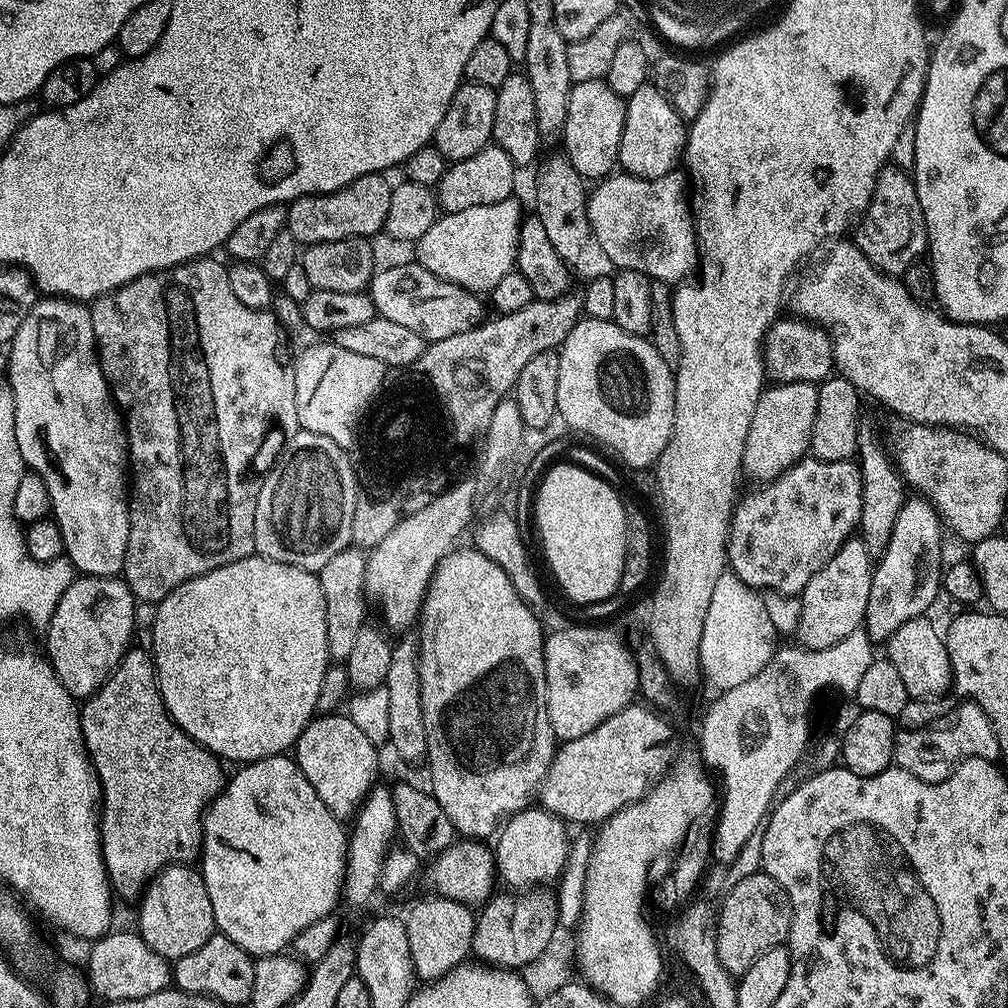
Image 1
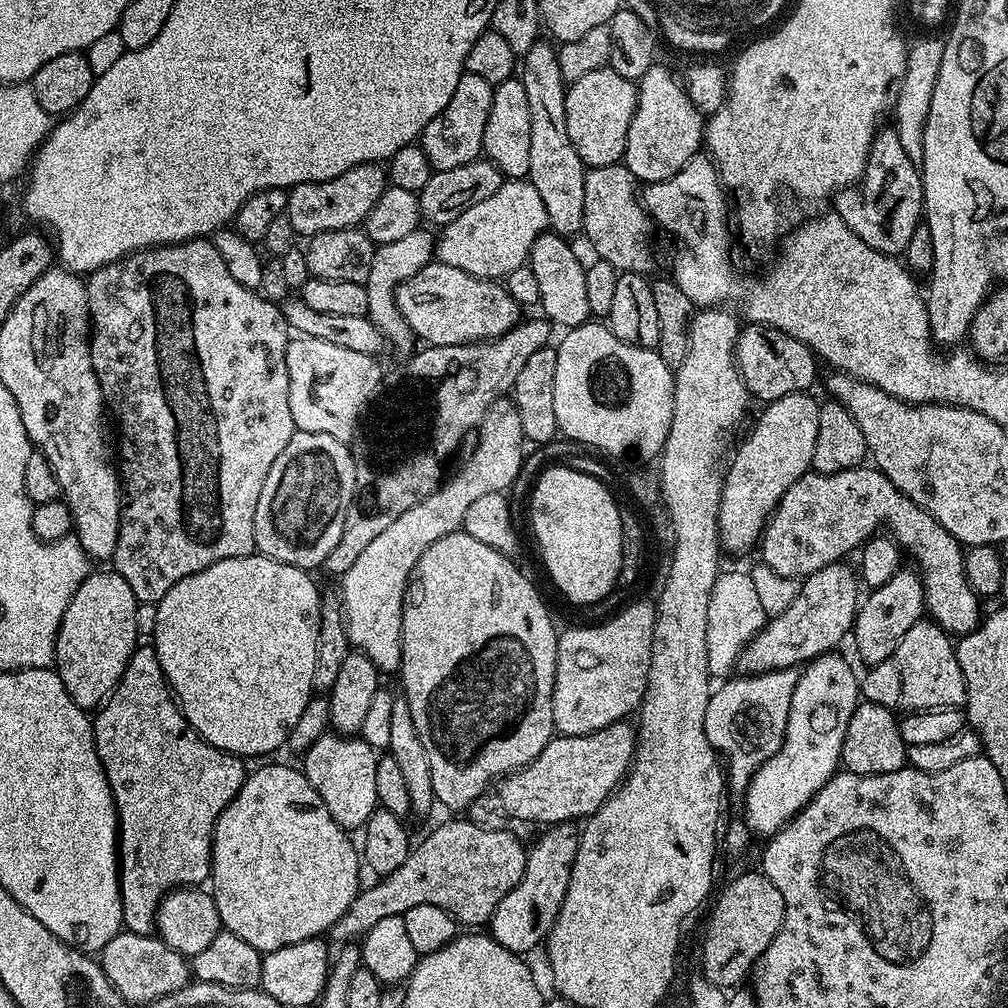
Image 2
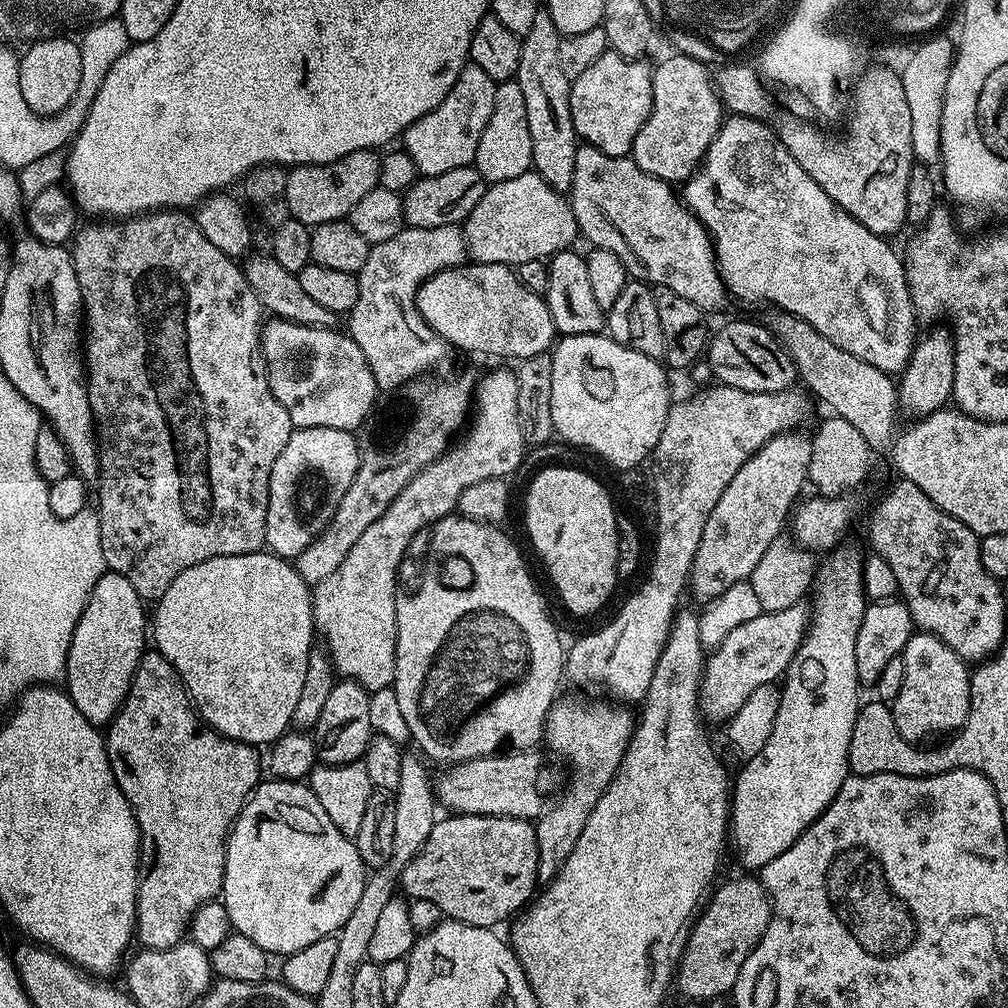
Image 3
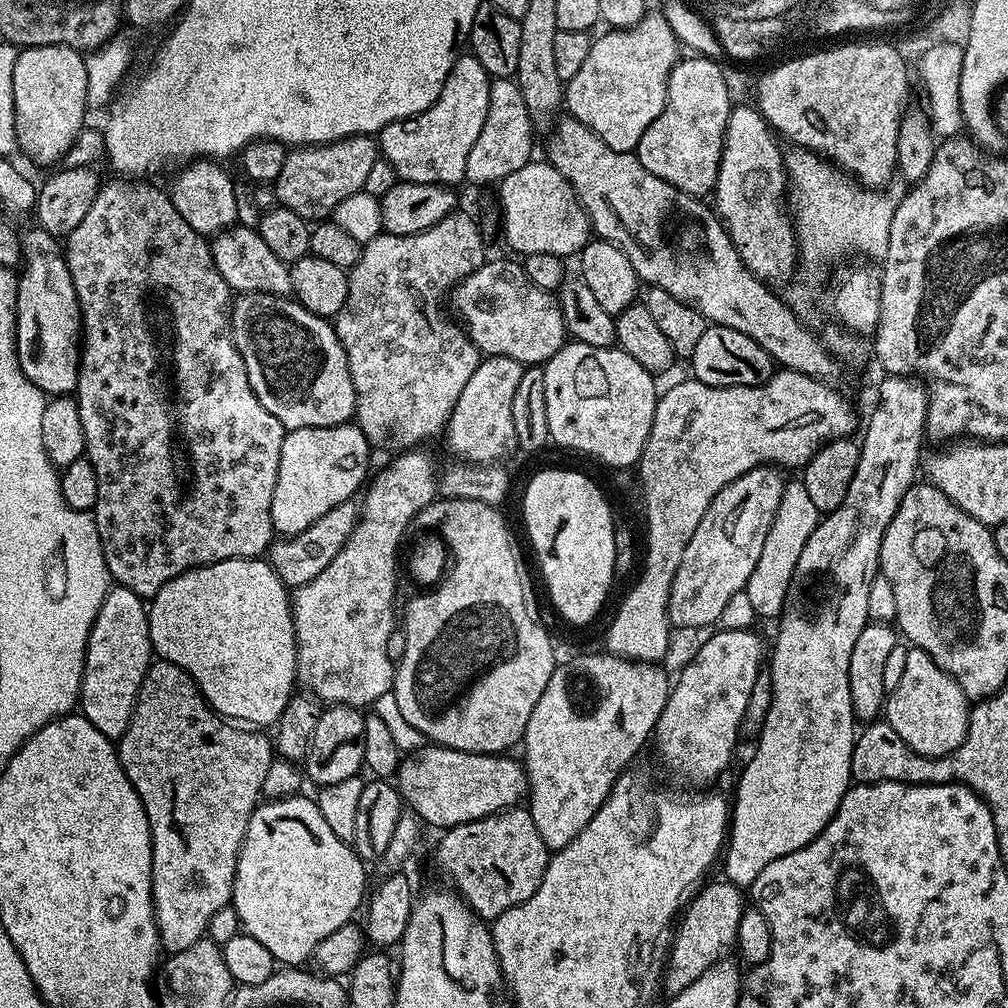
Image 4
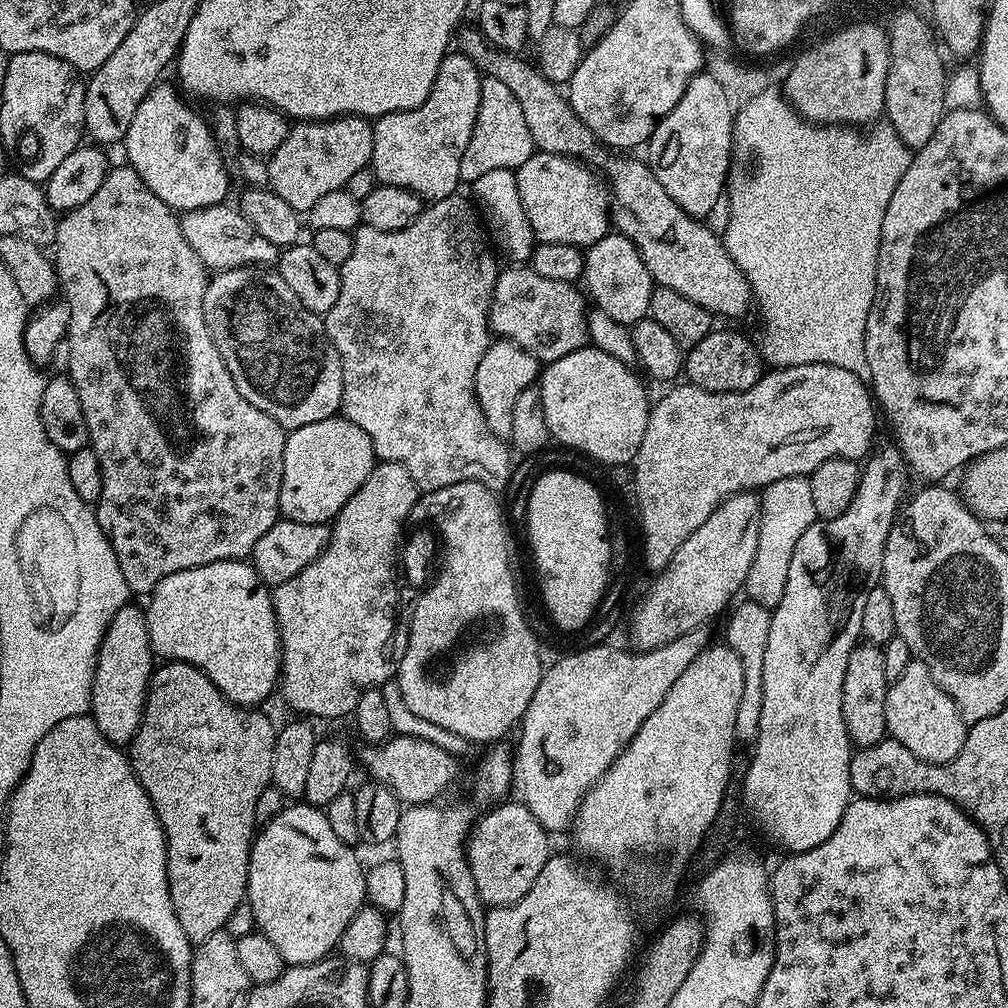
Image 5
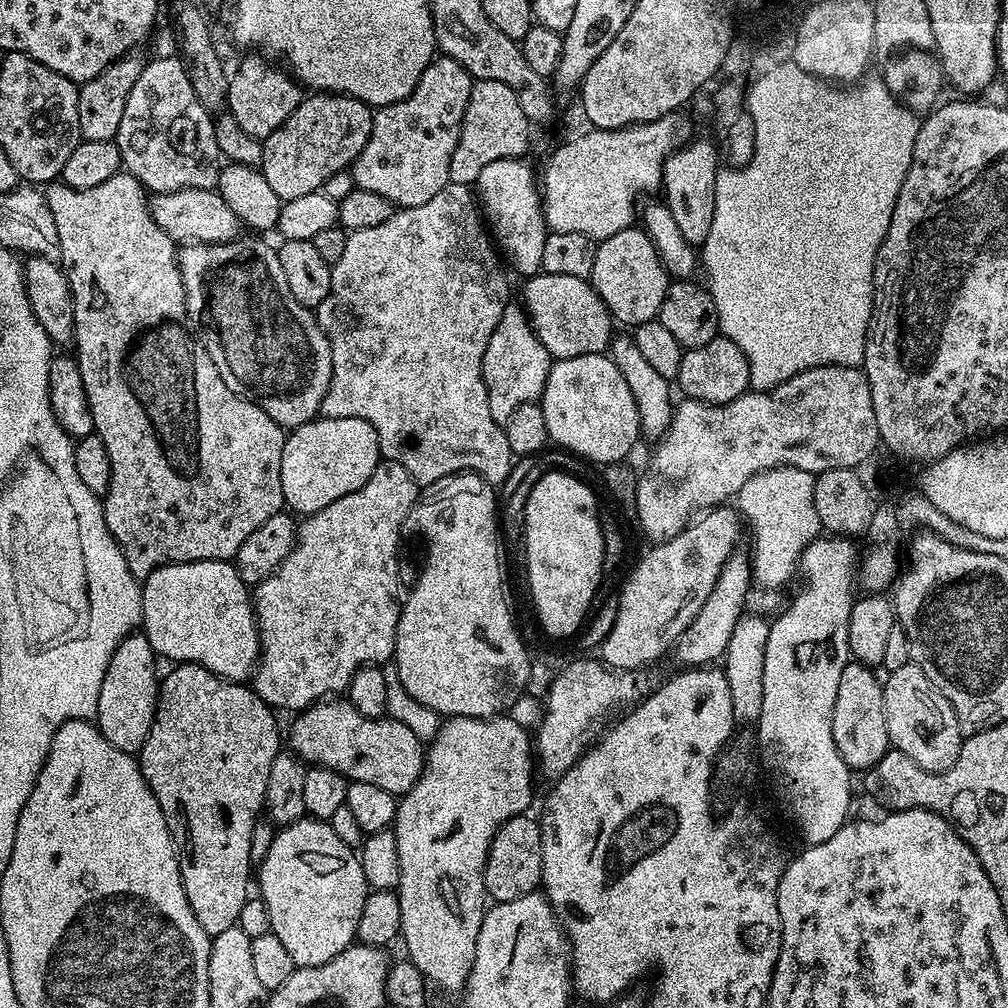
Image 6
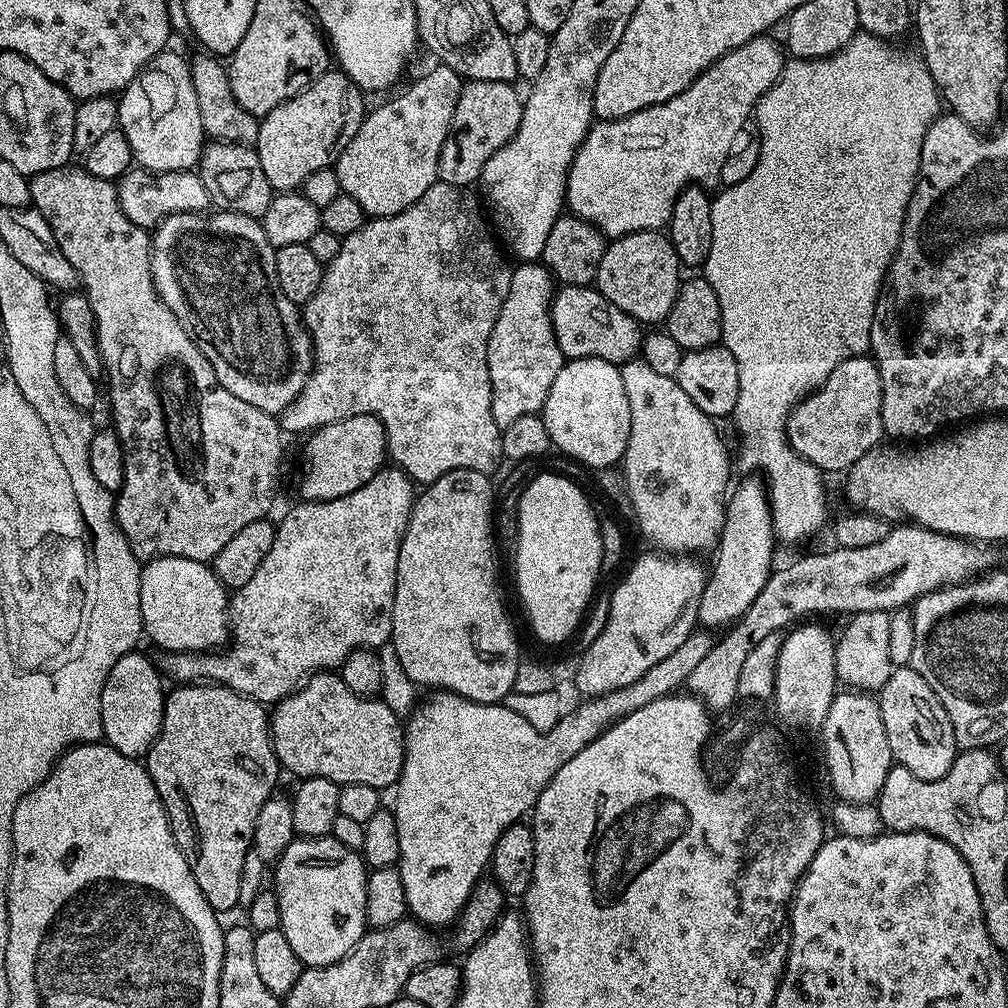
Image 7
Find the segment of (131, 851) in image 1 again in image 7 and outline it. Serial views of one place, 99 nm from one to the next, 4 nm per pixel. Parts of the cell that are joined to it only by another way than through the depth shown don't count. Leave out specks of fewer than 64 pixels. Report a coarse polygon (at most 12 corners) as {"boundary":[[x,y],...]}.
{"boundary":[[164,698],[146,767],[217,914],[282,776],[265,705]]}

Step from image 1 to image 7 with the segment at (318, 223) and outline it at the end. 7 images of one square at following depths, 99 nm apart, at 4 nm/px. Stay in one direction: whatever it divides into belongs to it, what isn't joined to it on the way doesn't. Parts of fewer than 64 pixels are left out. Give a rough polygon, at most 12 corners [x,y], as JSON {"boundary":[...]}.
{"boundary":[[329,70],[259,117],[254,147],[273,193],[331,168],[366,115]]}

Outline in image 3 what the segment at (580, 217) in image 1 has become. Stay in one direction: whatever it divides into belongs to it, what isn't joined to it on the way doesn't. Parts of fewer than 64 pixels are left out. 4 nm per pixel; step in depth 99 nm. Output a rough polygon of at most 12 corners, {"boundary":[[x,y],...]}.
{"boundary":[[540,11],[520,42],[515,82],[532,168],[567,193],[578,137],[560,31]]}

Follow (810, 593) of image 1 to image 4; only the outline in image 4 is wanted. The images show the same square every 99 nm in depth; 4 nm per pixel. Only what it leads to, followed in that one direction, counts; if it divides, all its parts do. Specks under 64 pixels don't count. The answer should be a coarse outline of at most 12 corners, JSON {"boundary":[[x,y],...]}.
{"boundary":[[756,630],[713,631],[656,723],[692,786],[728,768],[766,660]]}

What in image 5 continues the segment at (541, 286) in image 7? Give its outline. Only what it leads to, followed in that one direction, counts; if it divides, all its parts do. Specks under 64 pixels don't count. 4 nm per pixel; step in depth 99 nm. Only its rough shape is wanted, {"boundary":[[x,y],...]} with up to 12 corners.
{"boundary":[[502,339],[489,343],[474,386],[495,436],[510,437],[514,398],[541,361]]}

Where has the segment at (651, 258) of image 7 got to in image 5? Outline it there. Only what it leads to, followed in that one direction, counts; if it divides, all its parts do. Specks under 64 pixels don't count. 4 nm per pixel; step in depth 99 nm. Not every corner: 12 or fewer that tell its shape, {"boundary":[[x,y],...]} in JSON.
{"boundary":[[621,232],[586,249],[591,303],[631,326],[648,316],[654,281]]}

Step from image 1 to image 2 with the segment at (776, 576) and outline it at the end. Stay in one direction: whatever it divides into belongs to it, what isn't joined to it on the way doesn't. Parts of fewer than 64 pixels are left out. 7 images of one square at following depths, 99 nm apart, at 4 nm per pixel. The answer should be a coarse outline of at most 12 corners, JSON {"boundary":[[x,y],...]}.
{"boundary":[[875,466],[809,470],[759,559],[803,578],[885,529],[957,637],[982,619],[965,549]]}

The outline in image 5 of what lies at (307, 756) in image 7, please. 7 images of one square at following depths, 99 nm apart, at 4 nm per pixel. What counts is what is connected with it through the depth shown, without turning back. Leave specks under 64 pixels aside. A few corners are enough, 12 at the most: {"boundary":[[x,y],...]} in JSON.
{"boundary":[[393,734],[358,760],[404,806],[439,801],[457,757]]}

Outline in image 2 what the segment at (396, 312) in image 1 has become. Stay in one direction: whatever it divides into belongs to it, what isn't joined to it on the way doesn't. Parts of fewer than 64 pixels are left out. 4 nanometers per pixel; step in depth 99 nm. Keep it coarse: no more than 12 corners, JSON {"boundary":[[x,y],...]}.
{"boundary":[[433,262],[396,287],[413,337],[493,340],[522,308],[503,283]]}

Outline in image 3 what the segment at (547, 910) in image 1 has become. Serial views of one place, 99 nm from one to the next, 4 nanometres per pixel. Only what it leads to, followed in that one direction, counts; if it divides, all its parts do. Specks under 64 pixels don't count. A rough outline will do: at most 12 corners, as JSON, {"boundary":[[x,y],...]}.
{"boundary":[[561,695],[543,739],[580,773],[535,821],[553,880],[634,727],[627,707]]}

